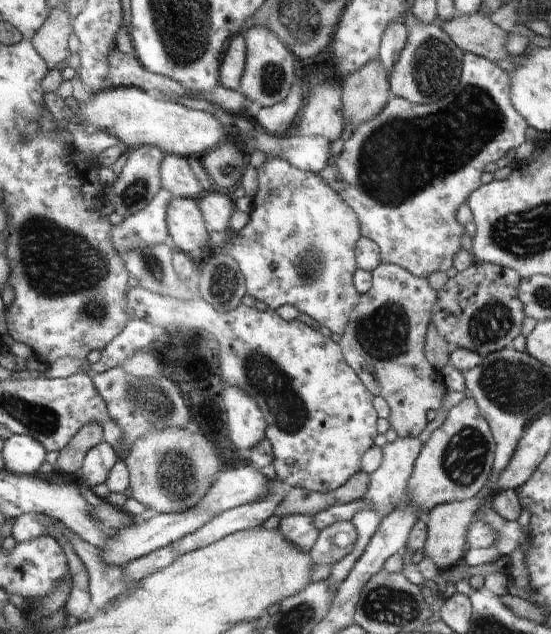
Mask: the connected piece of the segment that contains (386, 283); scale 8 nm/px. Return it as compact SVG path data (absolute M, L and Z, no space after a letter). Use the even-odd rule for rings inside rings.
M380 262L371 274L371 288L361 294L361 301L349 315L349 323L339 341L340 349L362 383L375 396L380 395L388 402L390 416L385 425L394 429L400 438L416 438L428 425L426 413L438 409L448 391L440 369L433 368L424 353L425 335L437 305L437 291L430 286L428 279L418 277L396 264Z

